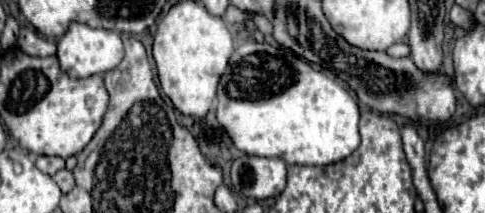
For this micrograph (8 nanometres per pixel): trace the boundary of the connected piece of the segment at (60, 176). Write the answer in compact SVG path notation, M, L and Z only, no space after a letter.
M63 168L63 170L59 170L55 176L53 176L53 180L61 186L61 190L63 190L63 194L67 194L73 186L75 186L75 178L73 178L73 172L71 170L67 170L67 168Z

